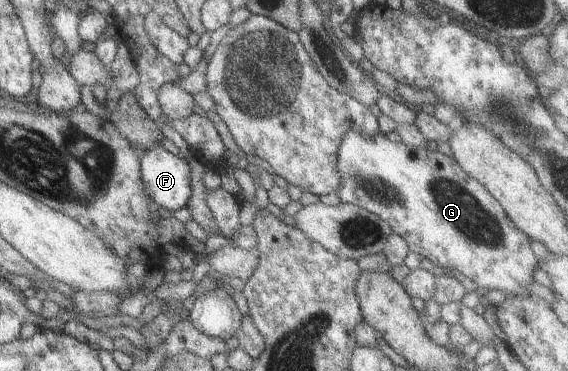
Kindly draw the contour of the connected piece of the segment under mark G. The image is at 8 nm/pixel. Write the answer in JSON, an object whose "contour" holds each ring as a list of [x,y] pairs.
{"contour":[[[351,130],[340,141],[335,165],[340,175],[335,193],[340,201],[357,205],[382,219],[389,224],[391,232],[405,240],[410,251],[429,259],[434,265],[461,273],[479,287],[501,290],[508,296],[527,298],[533,295],[525,287],[535,282],[532,273],[537,268],[536,258],[529,246],[530,239],[516,229],[497,201],[480,183],[471,179],[453,158],[438,150],[415,149],[401,141],[391,142],[380,132],[363,136]]]}

